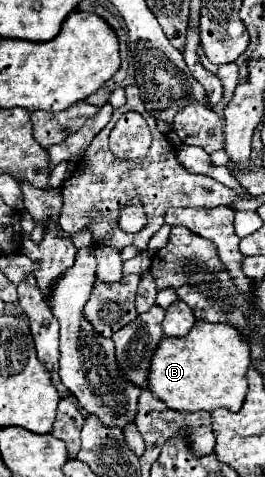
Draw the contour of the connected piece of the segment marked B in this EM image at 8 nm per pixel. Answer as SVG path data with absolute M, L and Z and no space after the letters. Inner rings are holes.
M197 320L191 328L191 332L187 334L187 338L163 338L159 348L155 350L151 368L149 368L149 390L163 400L169 408L173 410L187 410L187 412L195 412L195 410L217 410L217 408L227 408L231 412L241 410L243 400L247 396L247 378L245 372L249 370L249 344L247 340L241 336L241 332L237 332L237 328L233 328L231 324L211 324L211 322L201 322Z

